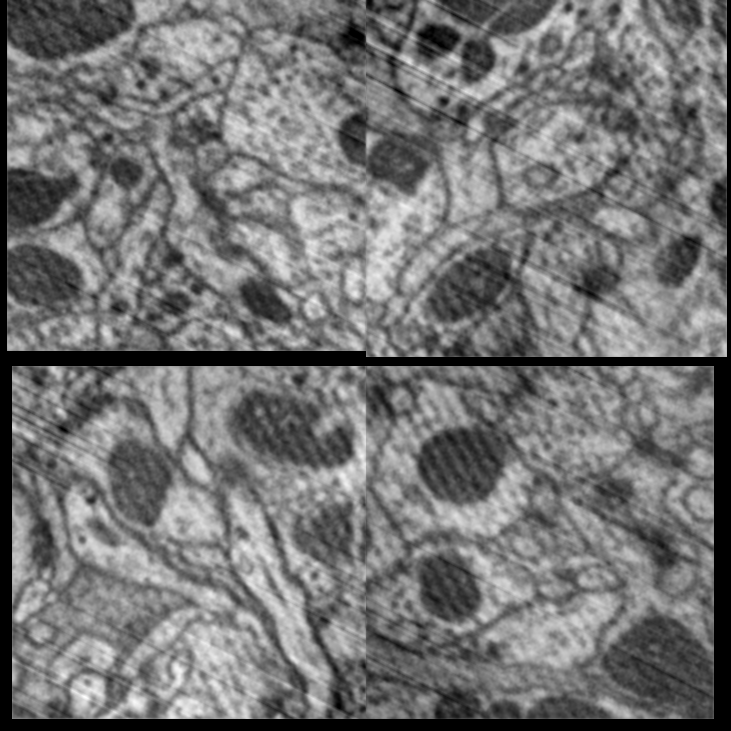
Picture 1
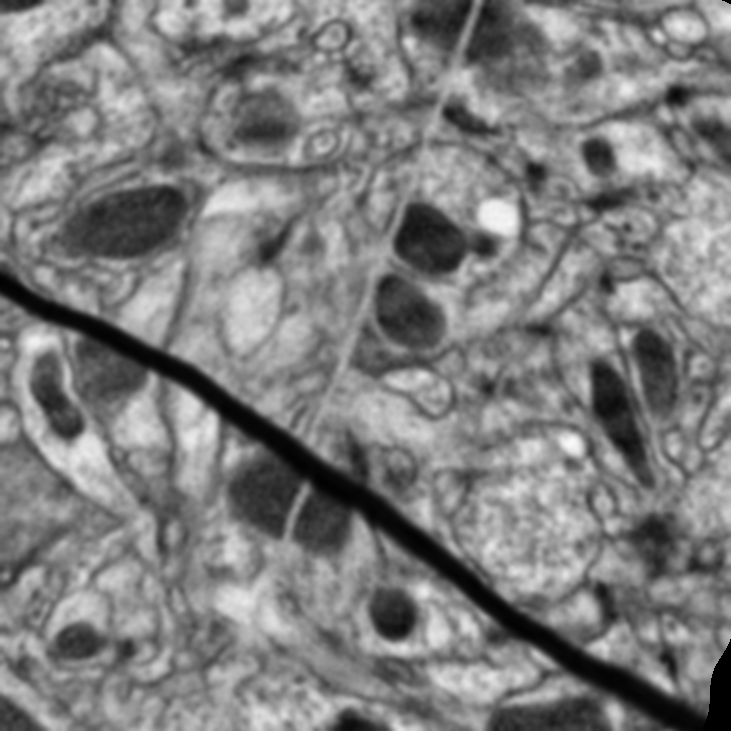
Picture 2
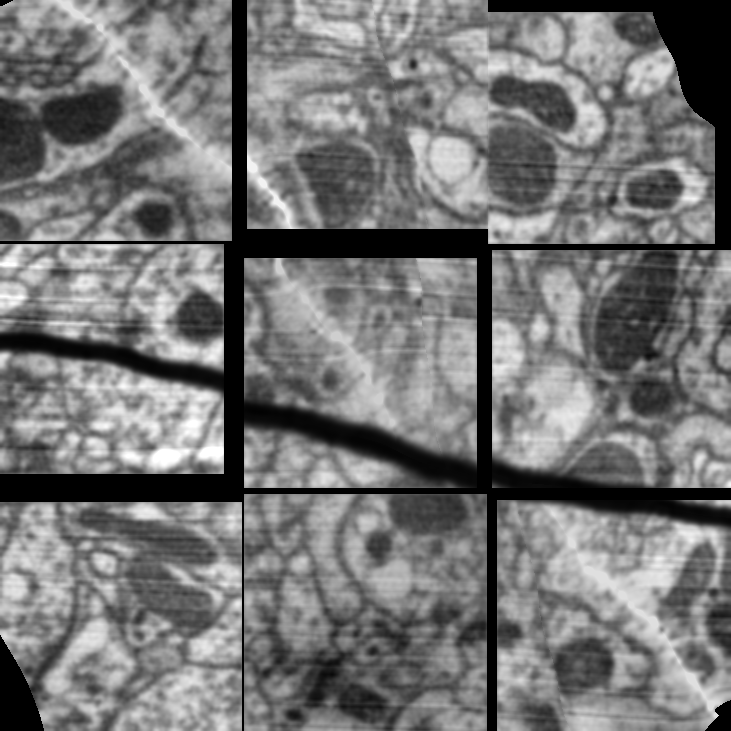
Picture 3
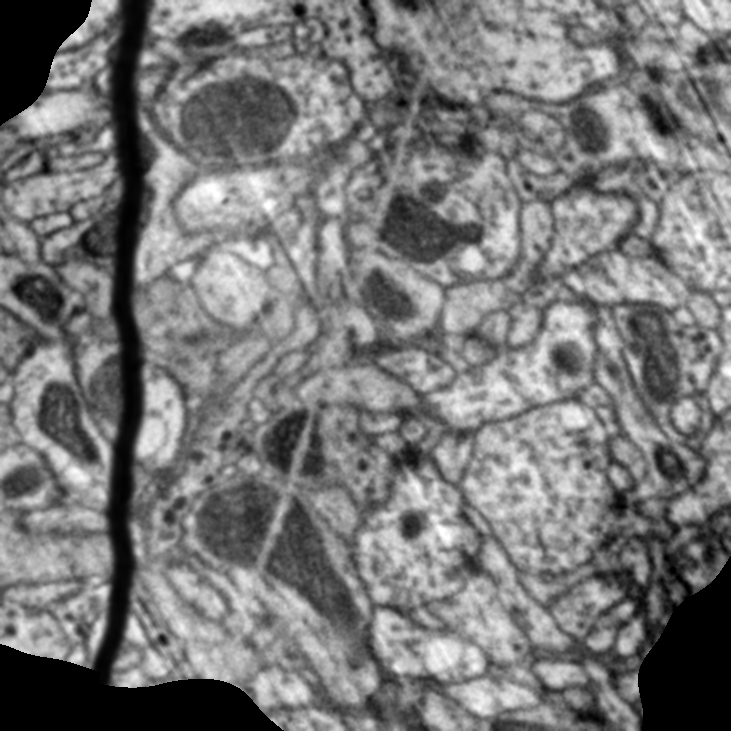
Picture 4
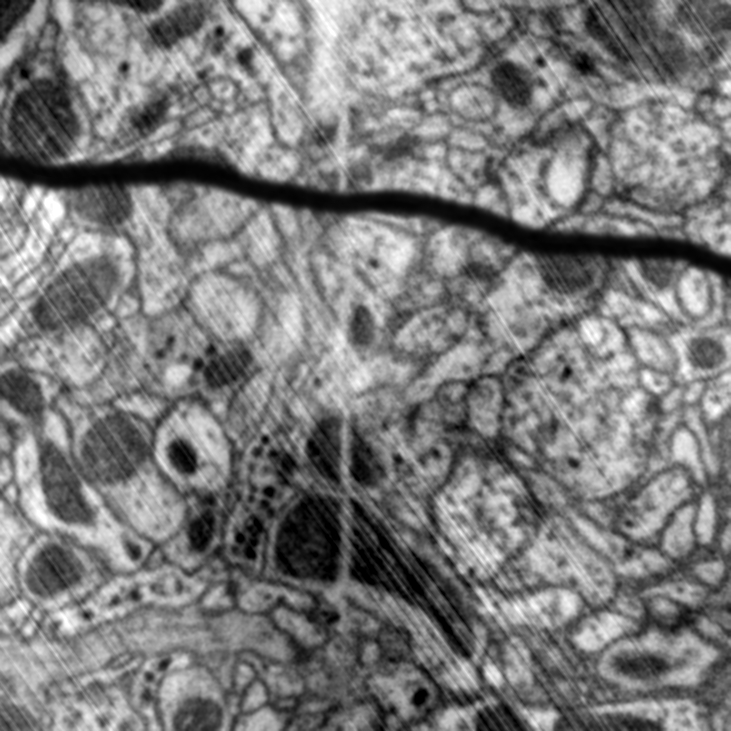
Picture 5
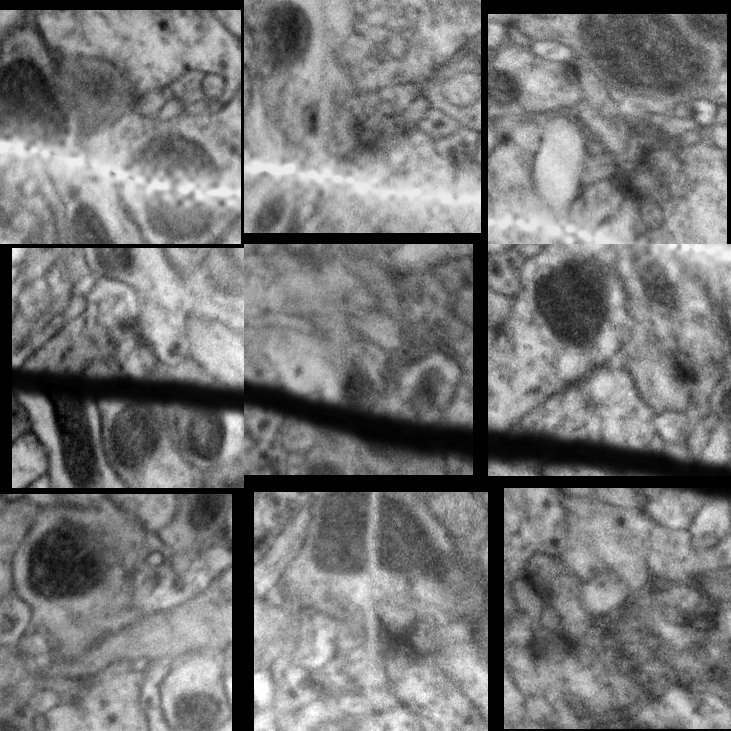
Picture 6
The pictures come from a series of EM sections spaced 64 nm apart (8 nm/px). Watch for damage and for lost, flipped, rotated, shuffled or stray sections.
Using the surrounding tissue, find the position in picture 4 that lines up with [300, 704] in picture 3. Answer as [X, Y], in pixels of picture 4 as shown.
[633, 177]

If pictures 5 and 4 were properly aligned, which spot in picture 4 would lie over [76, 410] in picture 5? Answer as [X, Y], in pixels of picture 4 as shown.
[96, 338]

